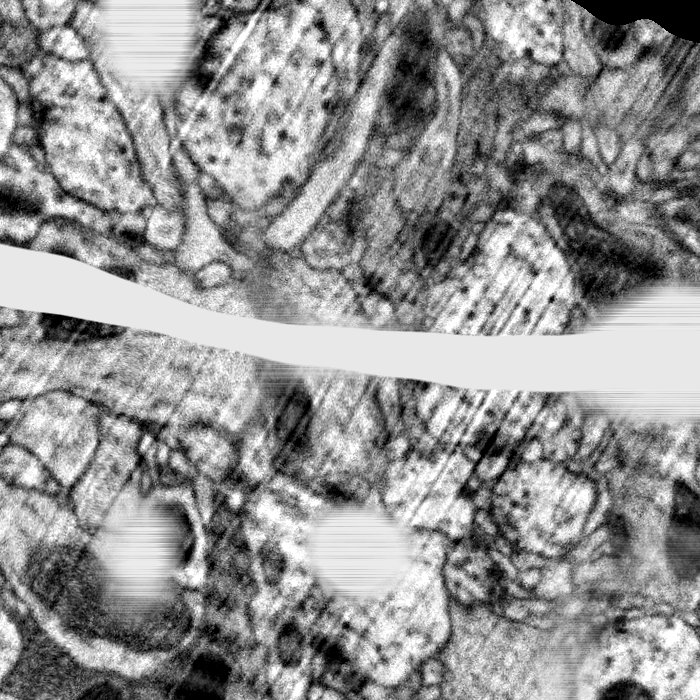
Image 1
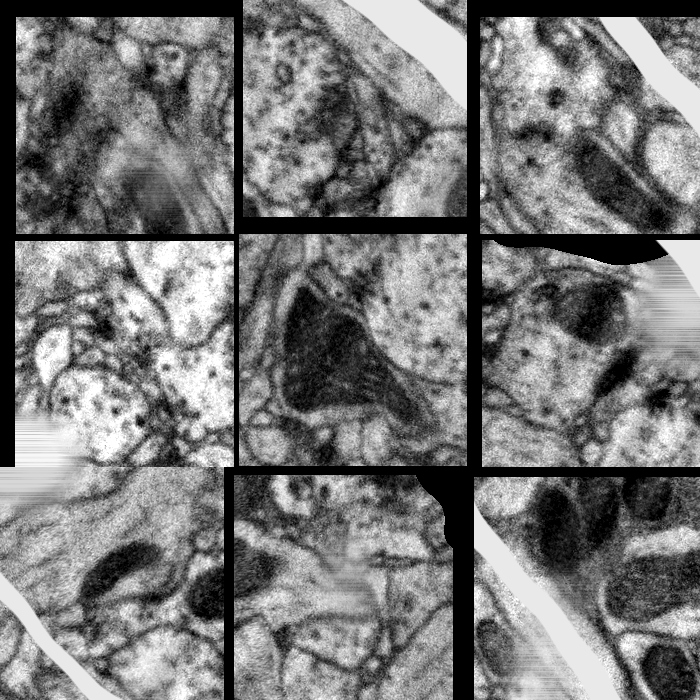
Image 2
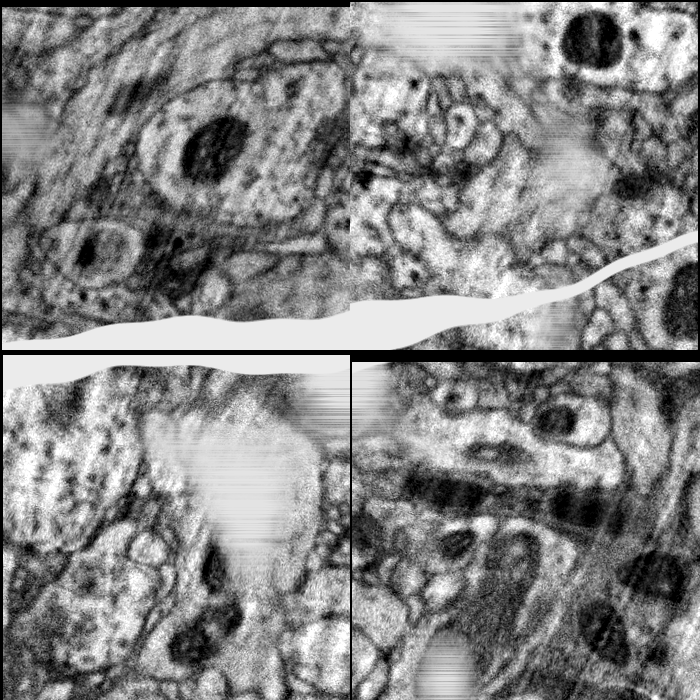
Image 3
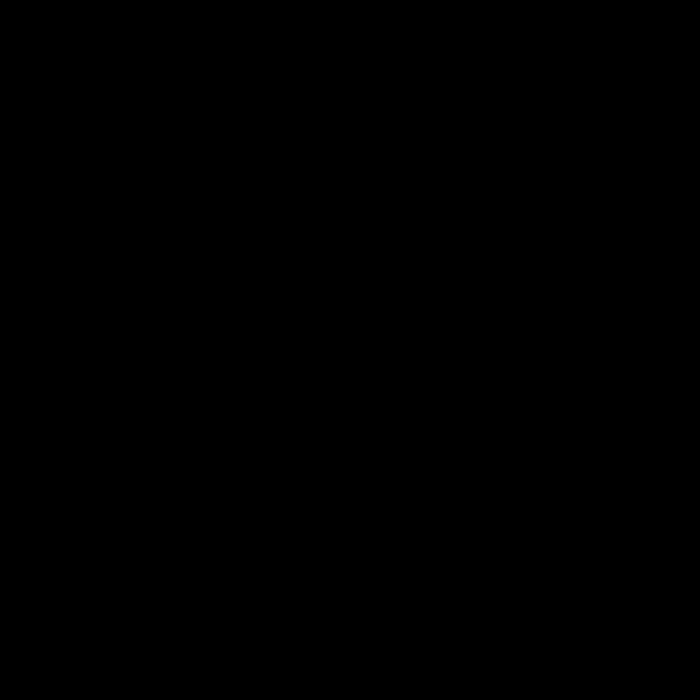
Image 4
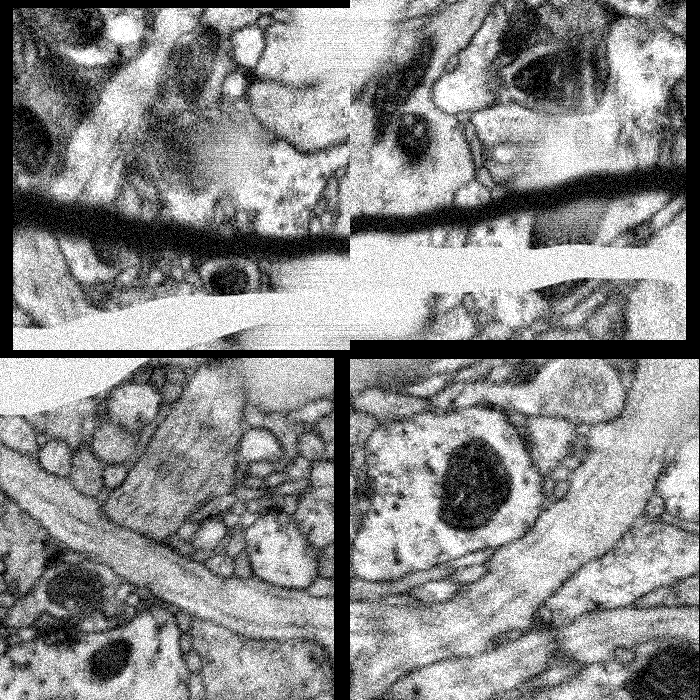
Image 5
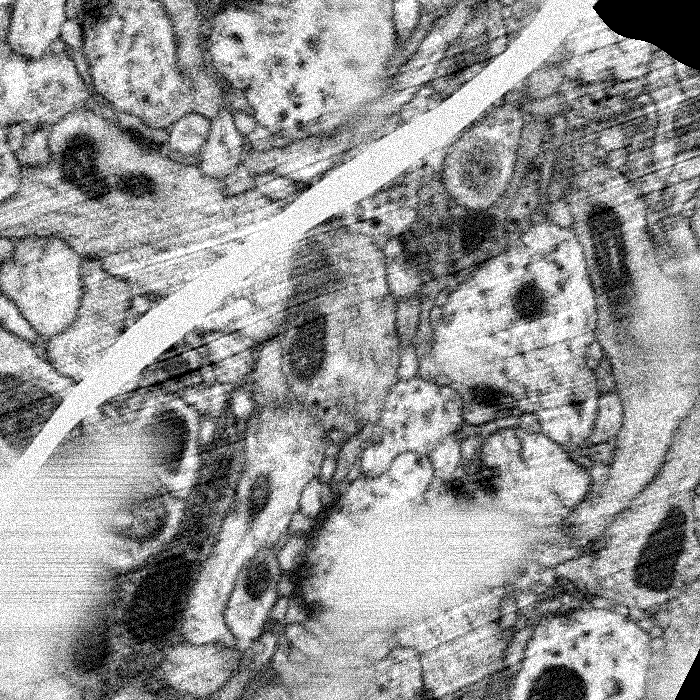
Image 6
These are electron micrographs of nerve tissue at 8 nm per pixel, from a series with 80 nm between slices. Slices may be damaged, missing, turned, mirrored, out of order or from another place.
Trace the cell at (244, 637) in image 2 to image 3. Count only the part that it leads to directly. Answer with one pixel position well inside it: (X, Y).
(378, 610)

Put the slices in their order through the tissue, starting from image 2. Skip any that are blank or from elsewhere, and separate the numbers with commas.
2, 1, 6, 3, 5

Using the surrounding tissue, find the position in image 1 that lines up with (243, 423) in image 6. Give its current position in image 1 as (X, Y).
(240, 515)

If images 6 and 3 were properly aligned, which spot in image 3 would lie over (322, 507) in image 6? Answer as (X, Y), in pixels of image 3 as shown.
(468, 375)

